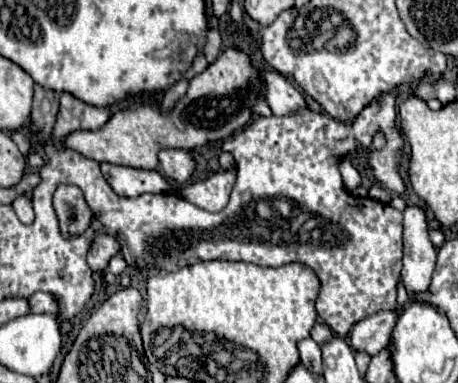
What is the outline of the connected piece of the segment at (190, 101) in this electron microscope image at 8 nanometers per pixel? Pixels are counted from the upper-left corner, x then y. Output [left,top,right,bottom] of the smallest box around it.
[64,47,266,171]

